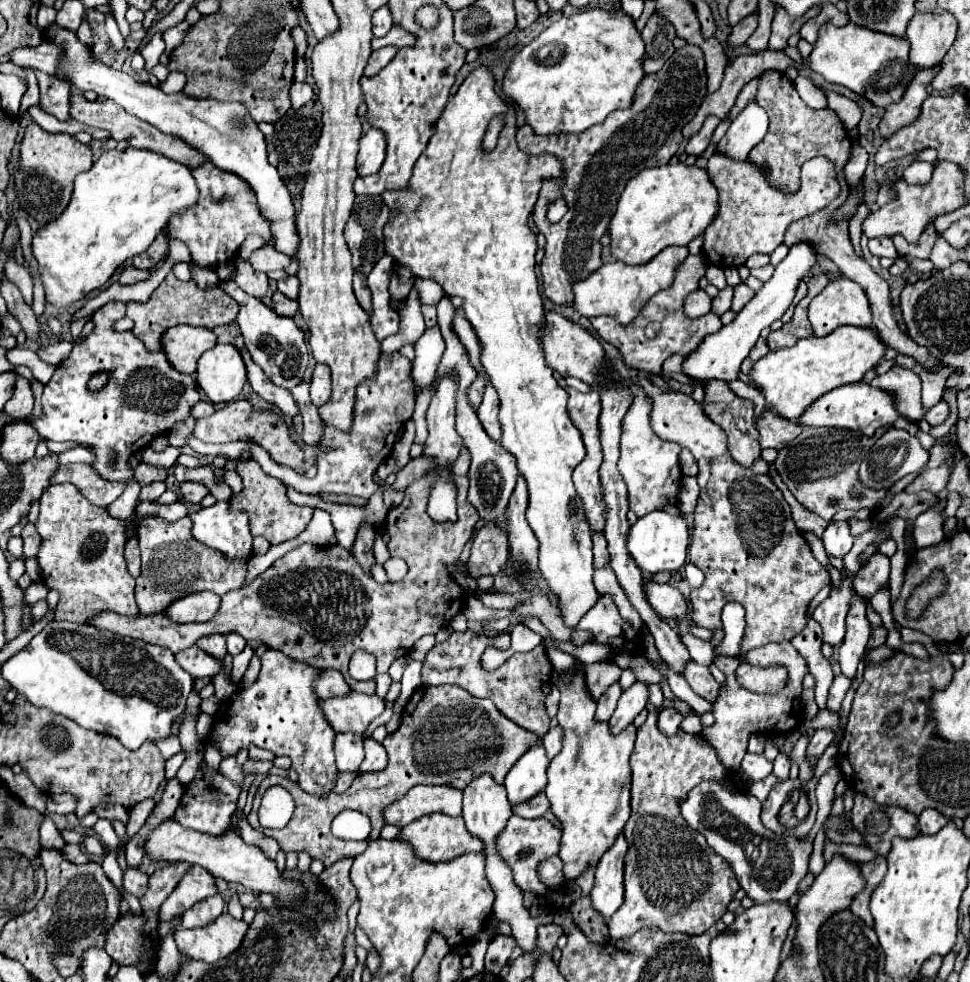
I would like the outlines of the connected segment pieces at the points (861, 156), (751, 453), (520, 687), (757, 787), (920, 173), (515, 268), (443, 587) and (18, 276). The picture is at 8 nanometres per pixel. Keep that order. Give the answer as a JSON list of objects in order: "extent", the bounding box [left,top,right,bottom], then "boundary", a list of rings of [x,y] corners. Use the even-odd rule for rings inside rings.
[{"extent":[845,145,867,185],"boundary":[[[853,145],[853,155],[849,159],[849,165],[845,167],[845,177],[849,185],[859,185],[859,181],[865,175],[867,167],[867,151],[861,145]]]},{"extent":[703,381,761,467],"boundary":[[[707,381],[705,387],[705,403],[703,403],[703,411],[705,415],[717,423],[725,433],[727,433],[727,445],[729,445],[729,453],[731,457],[743,465],[743,467],[751,467],[753,461],[757,461],[761,457],[761,447],[759,447],[759,437],[757,437],[757,429],[753,425],[755,415],[753,415],[753,403],[749,399],[741,399],[737,397],[729,385],[725,381]]]},{"extent":[423,631,551,737],"boundary":[[[453,631],[447,637],[447,641],[435,645],[427,653],[423,661],[423,683],[425,685],[445,685],[445,683],[459,685],[465,691],[469,691],[473,697],[491,699],[507,719],[521,725],[523,729],[537,733],[539,737],[545,735],[549,731],[549,715],[545,711],[545,697],[551,691],[551,677],[543,671],[543,667],[551,667],[545,647],[539,645],[531,653],[515,653],[499,669],[485,671],[479,661],[487,645],[495,645],[497,649],[509,649],[511,637],[509,633],[501,633],[497,637],[469,633],[469,643],[467,643],[467,631],[465,633]]]},{"extent":[749,775,779,801],"boundary":[[[769,775],[769,777],[761,779],[761,781],[755,781],[749,791],[751,791],[759,801],[765,801],[767,795],[769,795],[769,791],[771,791],[771,787],[773,787],[777,781],[779,781],[779,779],[777,779],[775,775]]]},{"extent":[903,163,933,185],"boundary":[[[911,163],[905,171],[903,171],[903,181],[905,183],[913,183],[913,185],[923,185],[925,181],[929,183],[933,173],[931,163]]]},{"extent":[381,67,599,627],"boundary":[[[477,67],[449,99],[427,149],[413,167],[409,187],[403,191],[385,191],[381,195],[385,205],[391,211],[397,211],[389,217],[383,237],[385,253],[393,257],[393,263],[407,267],[419,279],[435,279],[447,295],[459,295],[463,299],[463,315],[471,323],[481,345],[481,365],[499,395],[499,421],[503,427],[501,445],[517,459],[519,473],[529,485],[527,521],[539,539],[539,571],[549,587],[559,595],[565,625],[575,627],[599,597],[591,579],[591,533],[583,517],[575,517],[579,497],[573,487],[573,471],[585,457],[585,445],[581,441],[581,433],[577,433],[577,427],[567,415],[567,391],[557,385],[553,369],[547,365],[541,347],[545,311],[535,275],[537,237],[527,225],[527,217],[533,211],[541,183],[545,179],[557,179],[561,185],[565,173],[563,163],[555,155],[549,153],[549,159],[537,159],[521,151],[517,147],[515,133],[515,109],[495,93],[493,75],[485,67]],[[495,115],[505,117],[505,129],[501,131],[497,149],[485,153],[481,149],[481,137]]]},{"extent":[89,475,479,695],"boundary":[[[455,475],[453,479],[459,489],[457,523],[433,525],[433,521],[429,521],[425,505],[431,477],[415,481],[405,491],[403,503],[389,511],[385,519],[385,531],[390,537],[387,549],[392,557],[403,559],[409,567],[405,579],[397,583],[375,583],[375,579],[359,567],[357,559],[339,545],[299,545],[277,559],[249,587],[223,595],[219,613],[201,625],[173,623],[163,613],[153,617],[101,613],[89,623],[115,635],[127,635],[151,645],[167,647],[173,653],[191,647],[203,635],[239,633],[247,641],[261,641],[267,647],[281,649],[291,659],[305,661],[317,669],[337,669],[353,691],[373,695],[375,679],[355,681],[349,677],[347,665],[351,655],[357,649],[365,649],[377,657],[377,673],[387,673],[397,657],[409,655],[407,651],[417,639],[443,629],[465,603],[465,593],[449,577],[447,565],[453,565],[459,559],[479,515],[467,501],[467,477]],[[331,637],[335,637],[335,641],[325,641]]]},{"extent":[7,251,33,305],"boundary":[[[15,251],[9,253],[9,259],[7,259],[7,277],[21,289],[23,301],[25,301],[27,305],[31,305],[31,303],[33,303],[33,281],[31,281],[29,269],[25,269],[23,265],[17,263]]]}]

